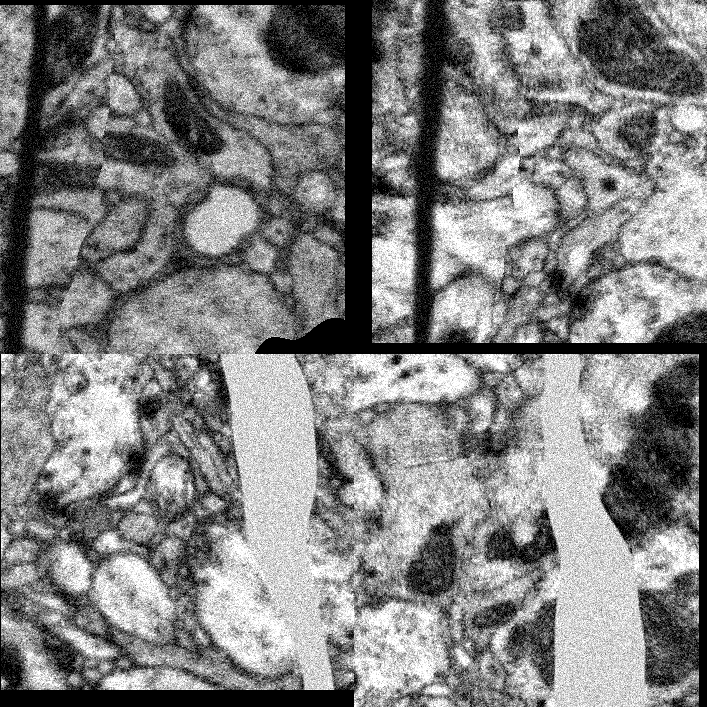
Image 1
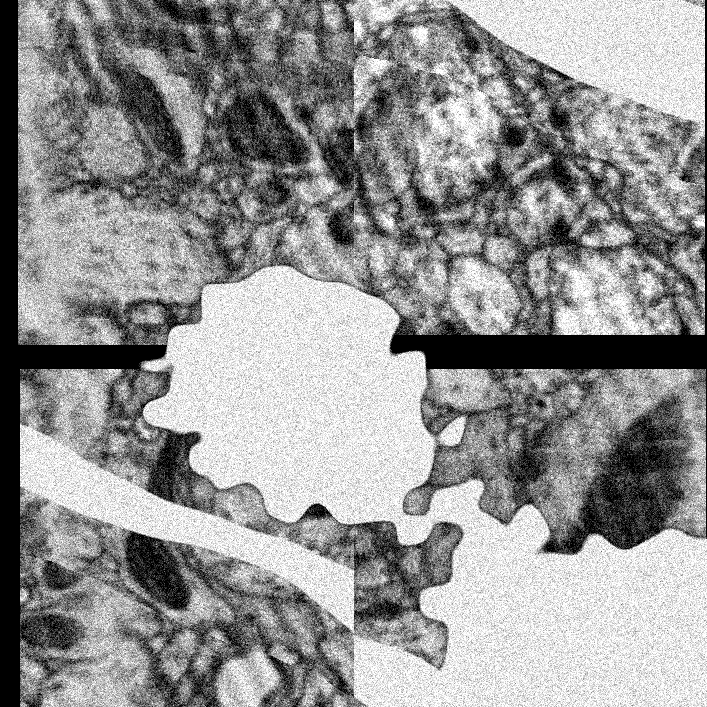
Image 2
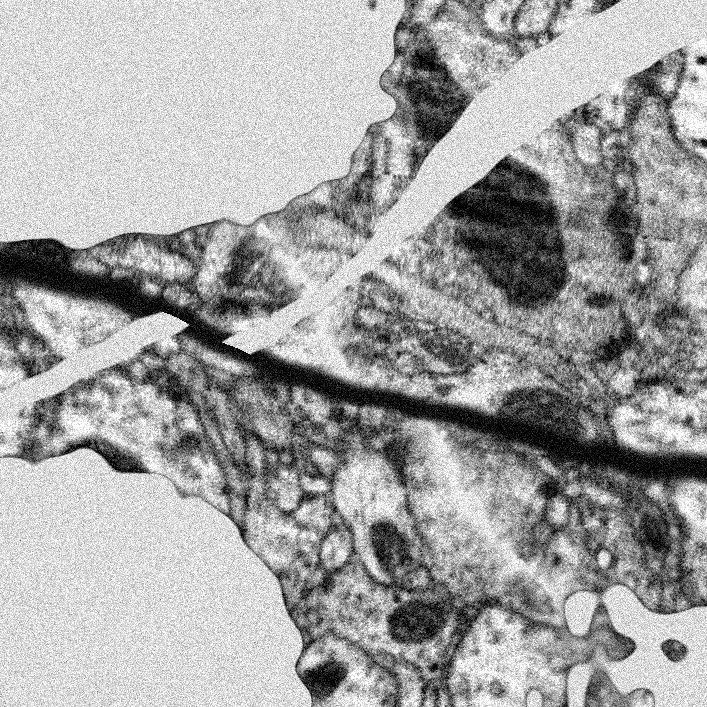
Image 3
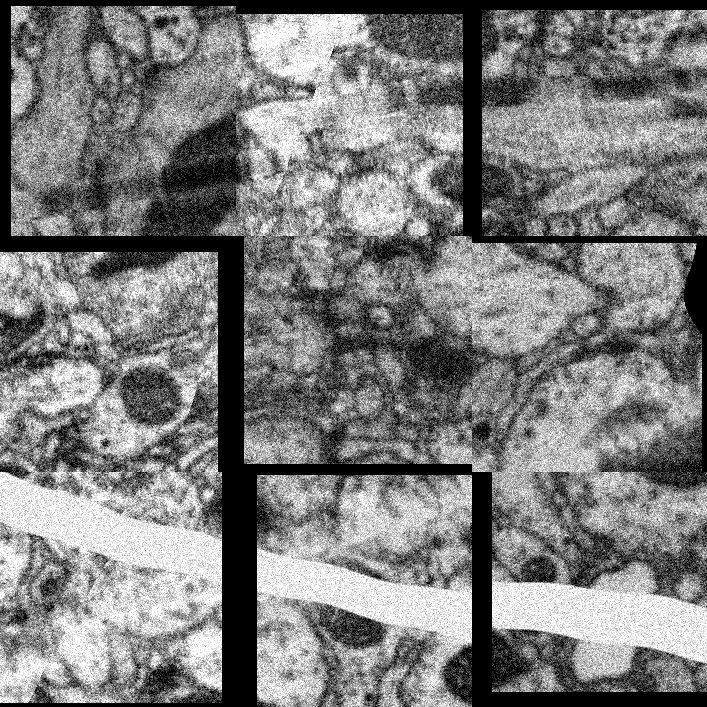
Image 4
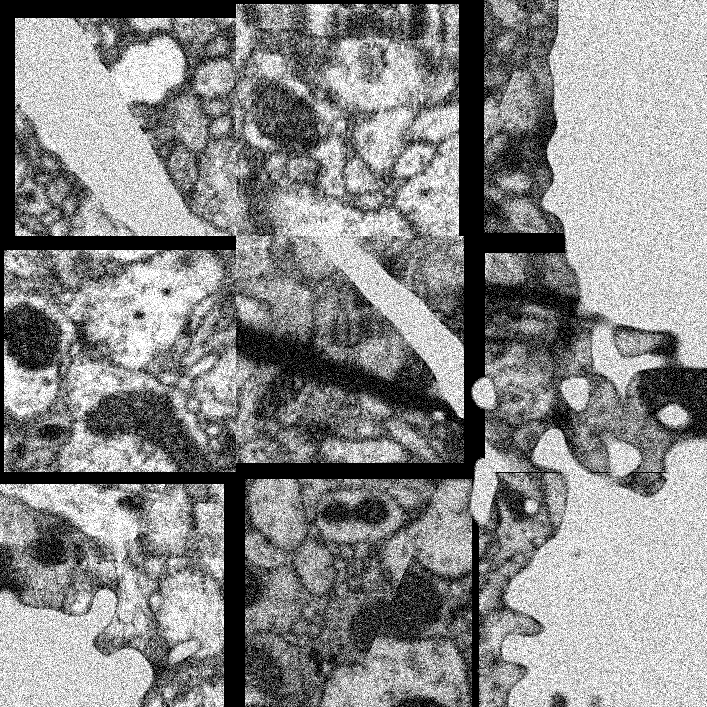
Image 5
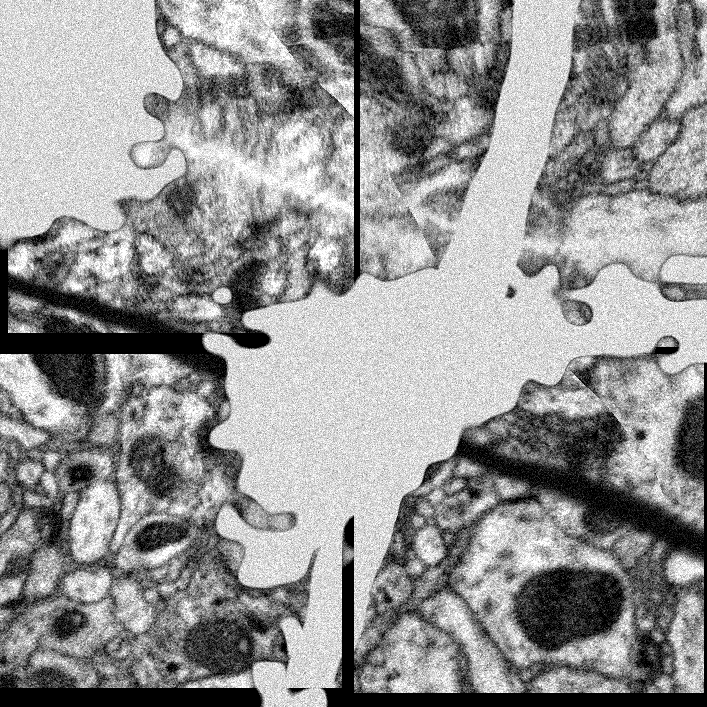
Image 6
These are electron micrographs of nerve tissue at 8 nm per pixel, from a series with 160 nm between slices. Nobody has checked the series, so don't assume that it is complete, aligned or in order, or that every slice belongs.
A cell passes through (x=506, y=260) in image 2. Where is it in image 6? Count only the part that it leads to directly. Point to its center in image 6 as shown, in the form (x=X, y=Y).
(x=129, y=602)

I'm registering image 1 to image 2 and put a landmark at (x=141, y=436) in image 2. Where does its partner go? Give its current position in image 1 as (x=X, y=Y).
(x=140, y=19)

